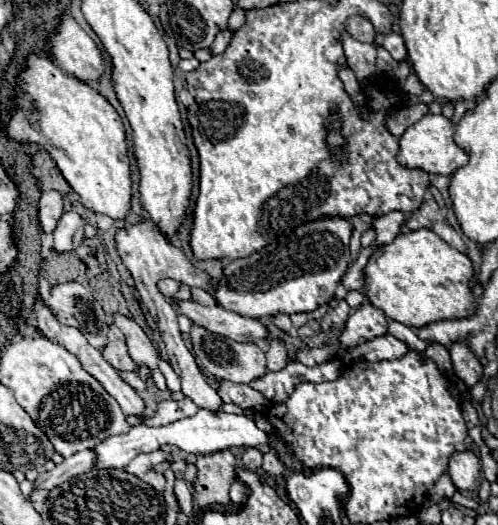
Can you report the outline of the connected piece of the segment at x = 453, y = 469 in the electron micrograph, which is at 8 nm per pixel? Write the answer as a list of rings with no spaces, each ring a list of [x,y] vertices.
[[[455,452],[449,460],[449,476],[457,490],[473,492],[479,488],[481,462],[473,452]]]

